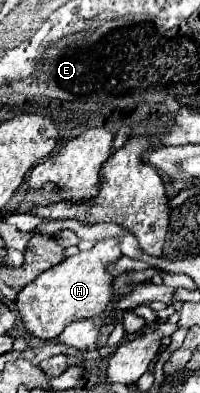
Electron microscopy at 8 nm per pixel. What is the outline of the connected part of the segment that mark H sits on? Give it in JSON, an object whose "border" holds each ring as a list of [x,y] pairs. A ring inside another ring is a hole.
{"border":[[[117,236],[97,242],[91,250],[79,252],[61,264],[49,268],[33,282],[29,282],[17,294],[17,308],[23,318],[25,328],[43,340],[57,338],[67,324],[79,318],[97,318],[105,312],[105,308],[119,300],[119,294],[113,288],[113,276],[109,274],[107,266],[115,264],[121,258],[121,240]]]}

